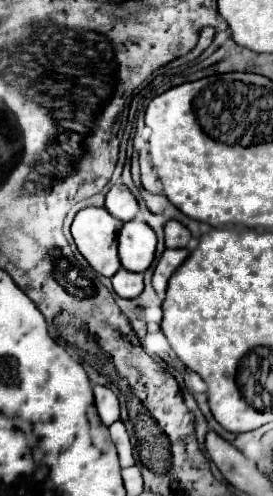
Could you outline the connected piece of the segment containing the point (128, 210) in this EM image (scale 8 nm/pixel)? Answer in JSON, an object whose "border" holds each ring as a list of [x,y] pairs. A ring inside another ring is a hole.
{"border":[[[116,183],[110,187],[108,195],[106,195],[106,209],[122,219],[122,221],[130,221],[138,215],[138,201],[136,197],[130,193],[130,189],[124,183]]]}

